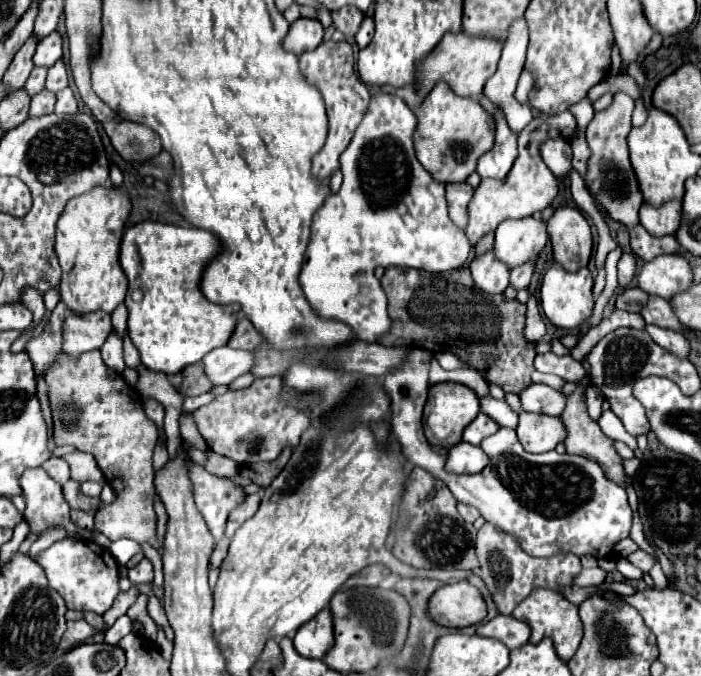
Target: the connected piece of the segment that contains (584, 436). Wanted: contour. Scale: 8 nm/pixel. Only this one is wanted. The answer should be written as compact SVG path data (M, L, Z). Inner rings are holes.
M579 385L571 395L567 395L567 403L565 403L565 411L561 413L559 417L567 429L567 439L565 439L565 447L567 447L567 453L573 453L573 455L581 455L581 457L587 457L587 459L593 459L597 461L605 475L611 477L615 483L619 483L621 487L625 487L623 479L625 479L625 471L623 471L623 465L621 465L621 457L615 453L613 449L613 441L609 437L603 435L603 431L599 429L599 425L589 417L587 413L587 405L585 405L585 389L583 385Z

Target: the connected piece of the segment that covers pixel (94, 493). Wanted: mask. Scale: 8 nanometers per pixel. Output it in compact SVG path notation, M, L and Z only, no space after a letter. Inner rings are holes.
M85 481L85 483L81 483L81 491L89 497L99 497L103 485L105 485L105 481Z

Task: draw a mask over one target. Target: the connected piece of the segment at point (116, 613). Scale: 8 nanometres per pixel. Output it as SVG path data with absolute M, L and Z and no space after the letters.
M129 589L129 591L121 591L119 595L117 595L117 599L115 599L115 603L113 603L113 607L103 615L103 619L105 619L105 627L111 627L113 623L115 623L115 619L117 617L121 617L121 615L125 615L127 613L127 609L129 609L129 605L137 599L137 589Z

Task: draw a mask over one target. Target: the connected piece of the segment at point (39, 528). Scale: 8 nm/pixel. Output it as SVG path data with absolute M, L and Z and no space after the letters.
M41 467L27 469L19 477L19 485L27 503L25 519L29 521L33 533L43 533L51 525L63 525L69 531L69 537L91 537L91 531L77 529L75 525L71 525L71 509L63 499L61 485L55 483Z

